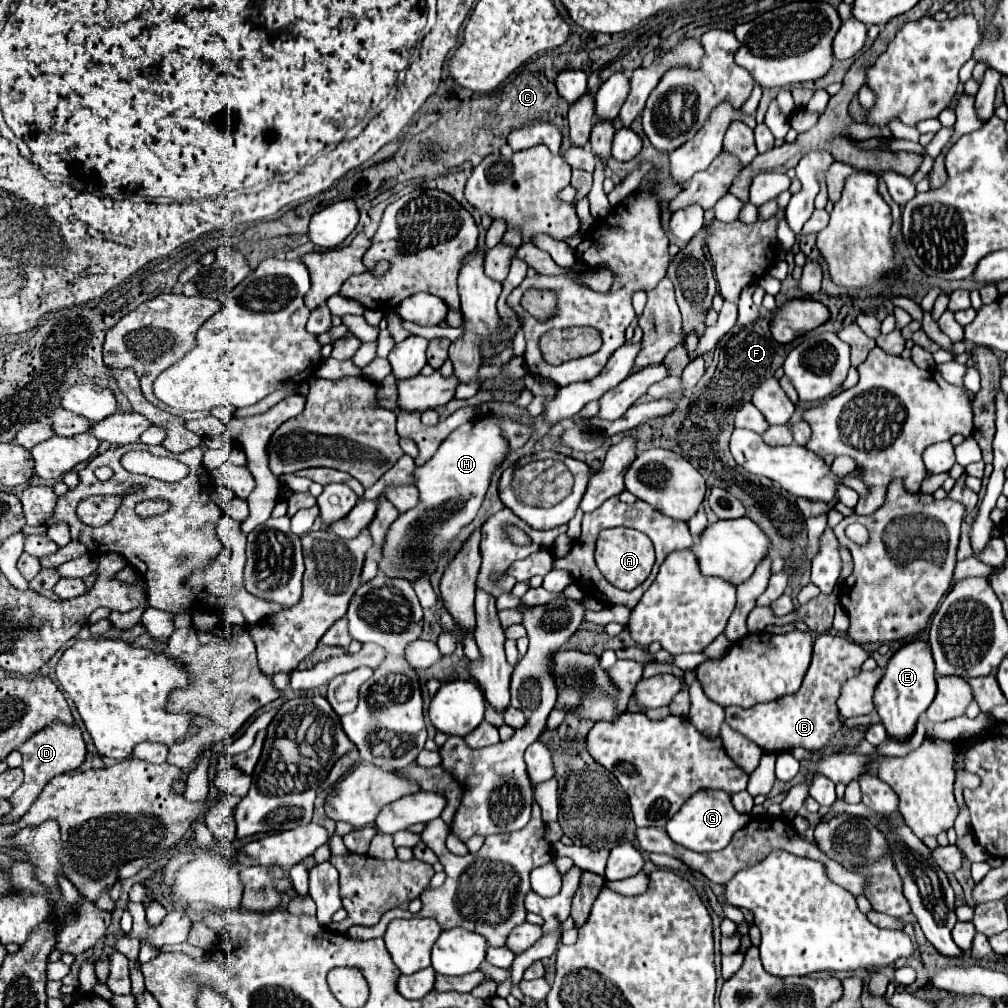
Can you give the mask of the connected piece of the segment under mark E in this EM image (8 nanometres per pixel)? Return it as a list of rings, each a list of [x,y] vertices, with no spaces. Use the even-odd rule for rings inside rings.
[[[912,640],[906,646],[900,646],[890,658],[882,680],[874,690],[874,706],[876,712],[886,726],[888,734],[894,738],[906,738],[912,734],[918,716],[926,712],[936,696],[936,678],[934,678],[934,660],[930,654],[930,646],[924,640]]]

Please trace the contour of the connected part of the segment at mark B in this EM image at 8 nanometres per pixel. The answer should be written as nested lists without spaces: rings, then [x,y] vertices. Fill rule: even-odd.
[[[822,634],[814,642],[812,664],[796,694],[778,698],[768,704],[756,704],[752,708],[728,706],[724,708],[726,722],[736,732],[756,742],[764,752],[788,752],[792,748],[804,748],[810,752],[822,750],[842,728],[836,706],[840,688],[848,678],[860,672],[860,666],[868,656],[870,654],[860,644],[854,644],[840,636]]]

